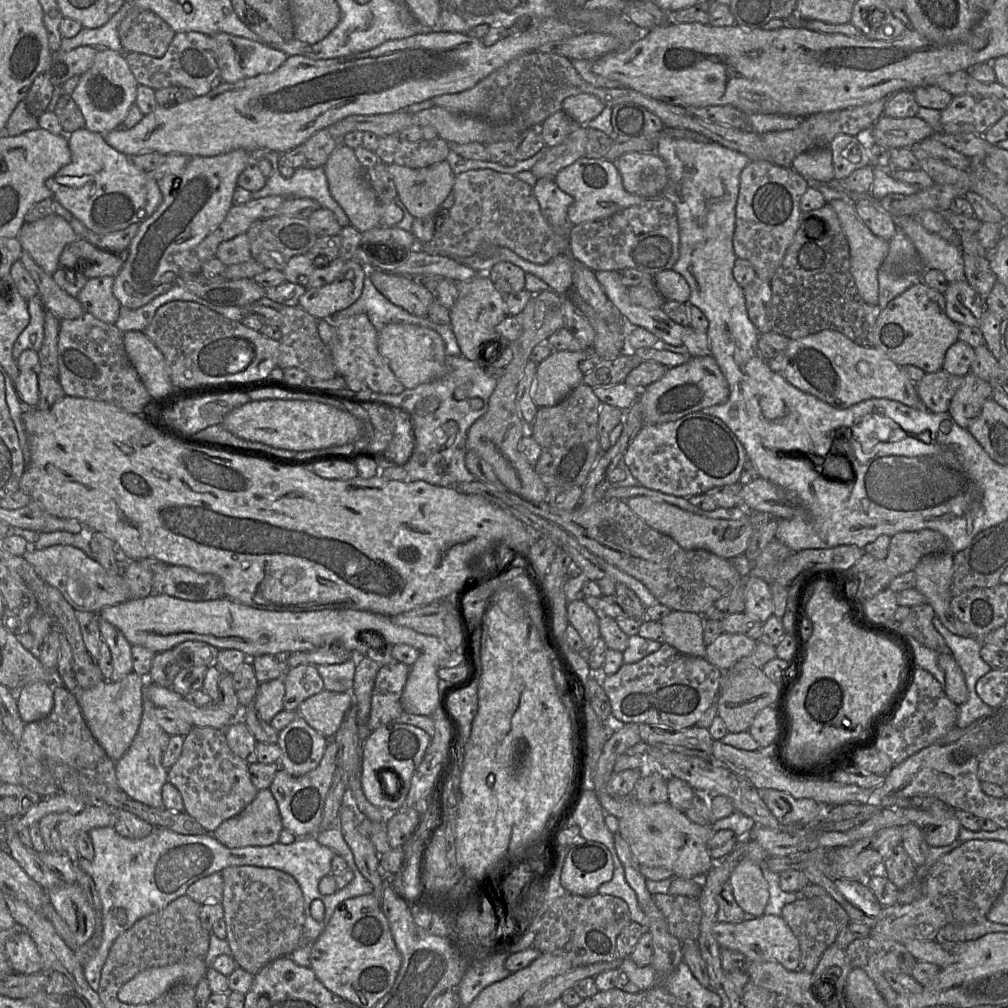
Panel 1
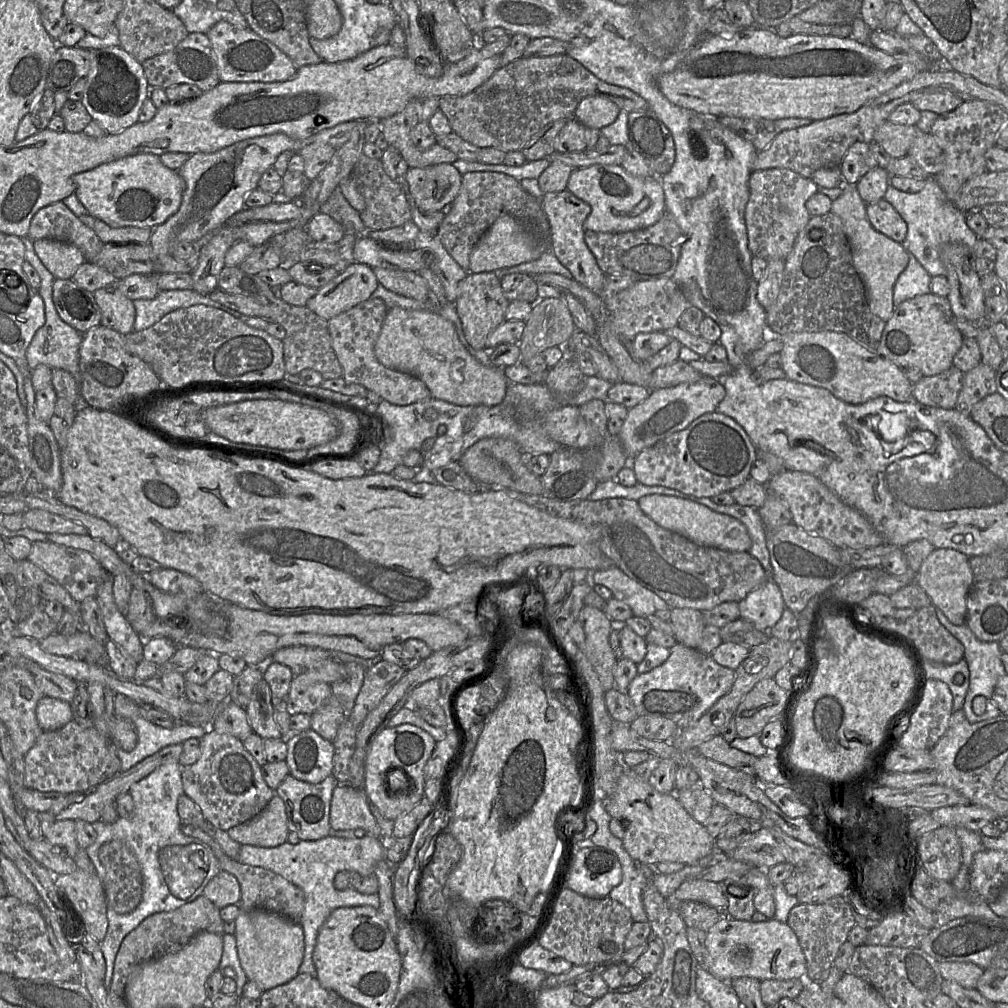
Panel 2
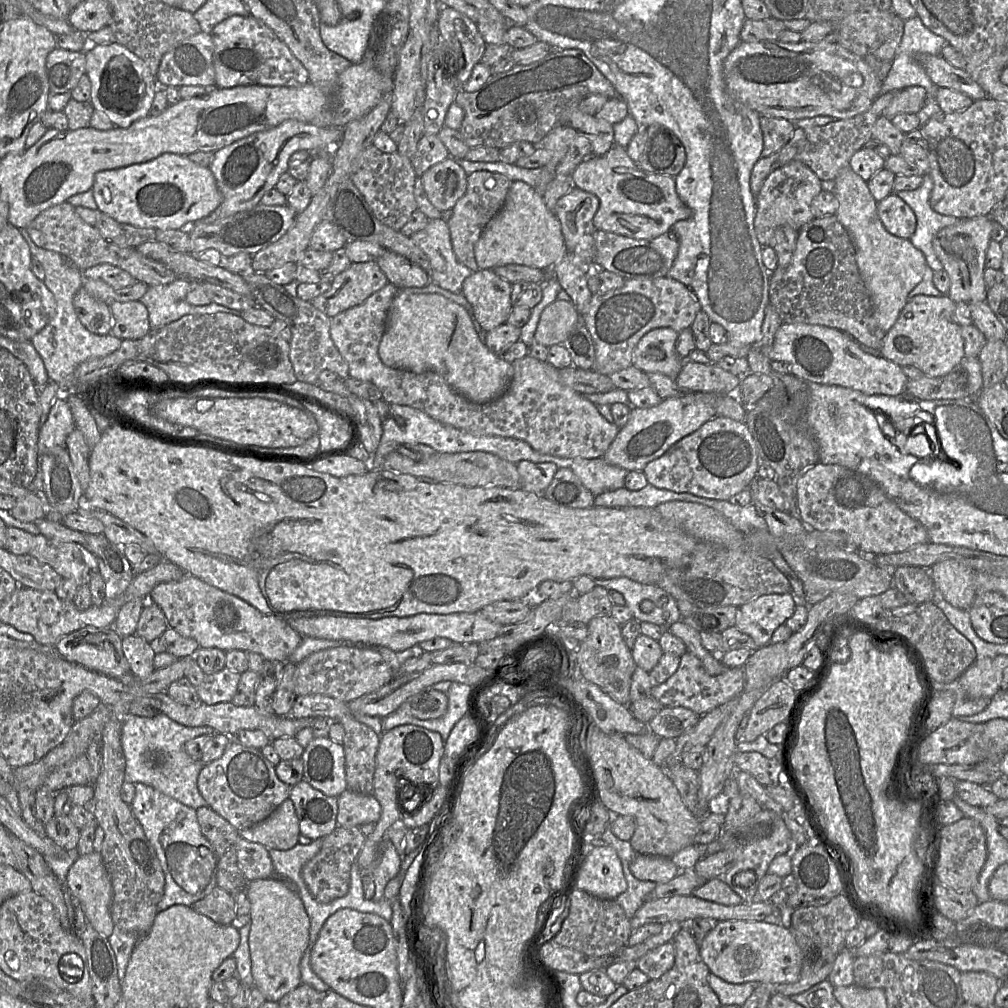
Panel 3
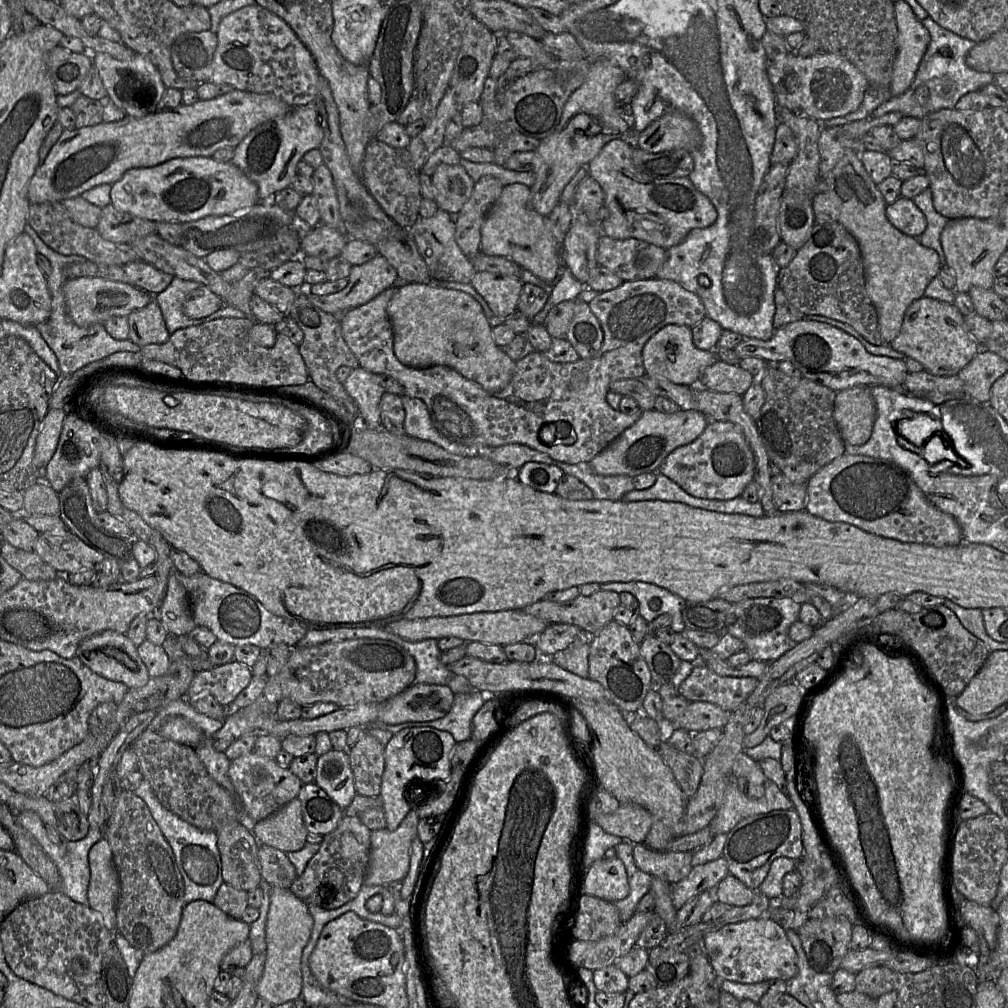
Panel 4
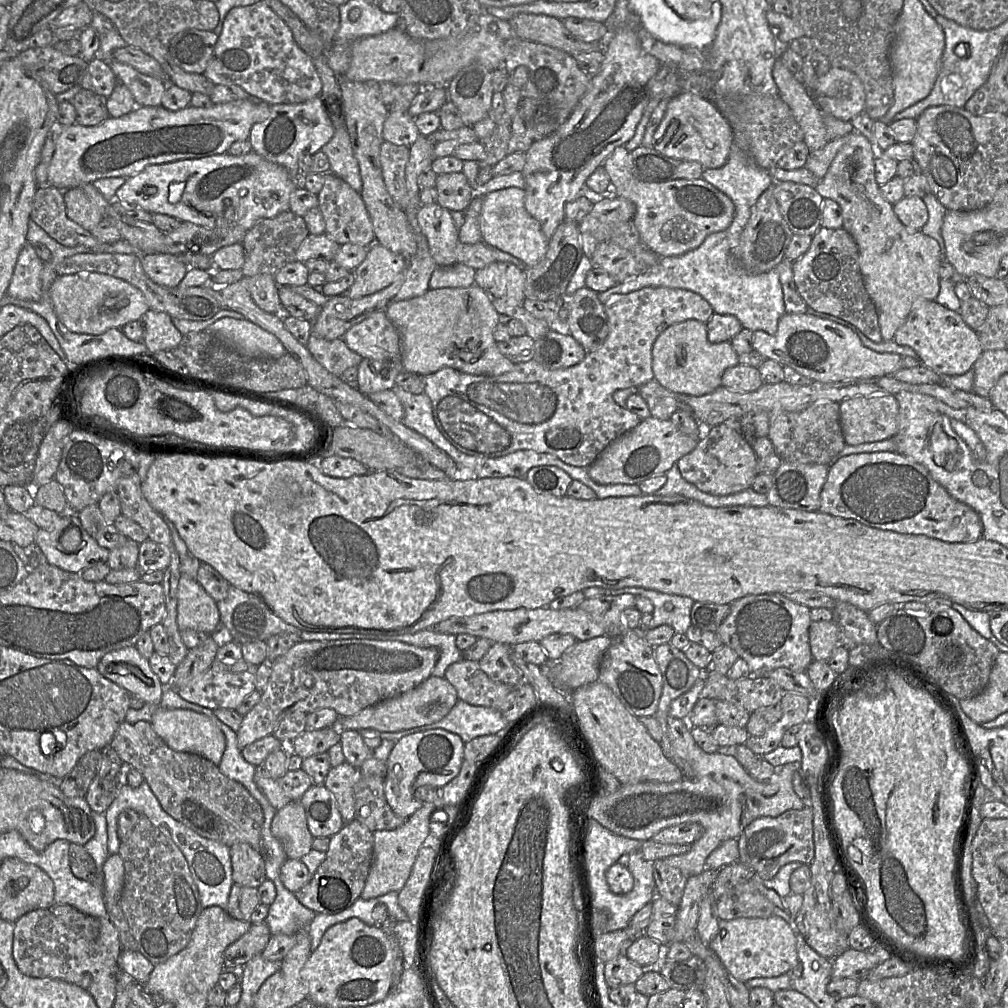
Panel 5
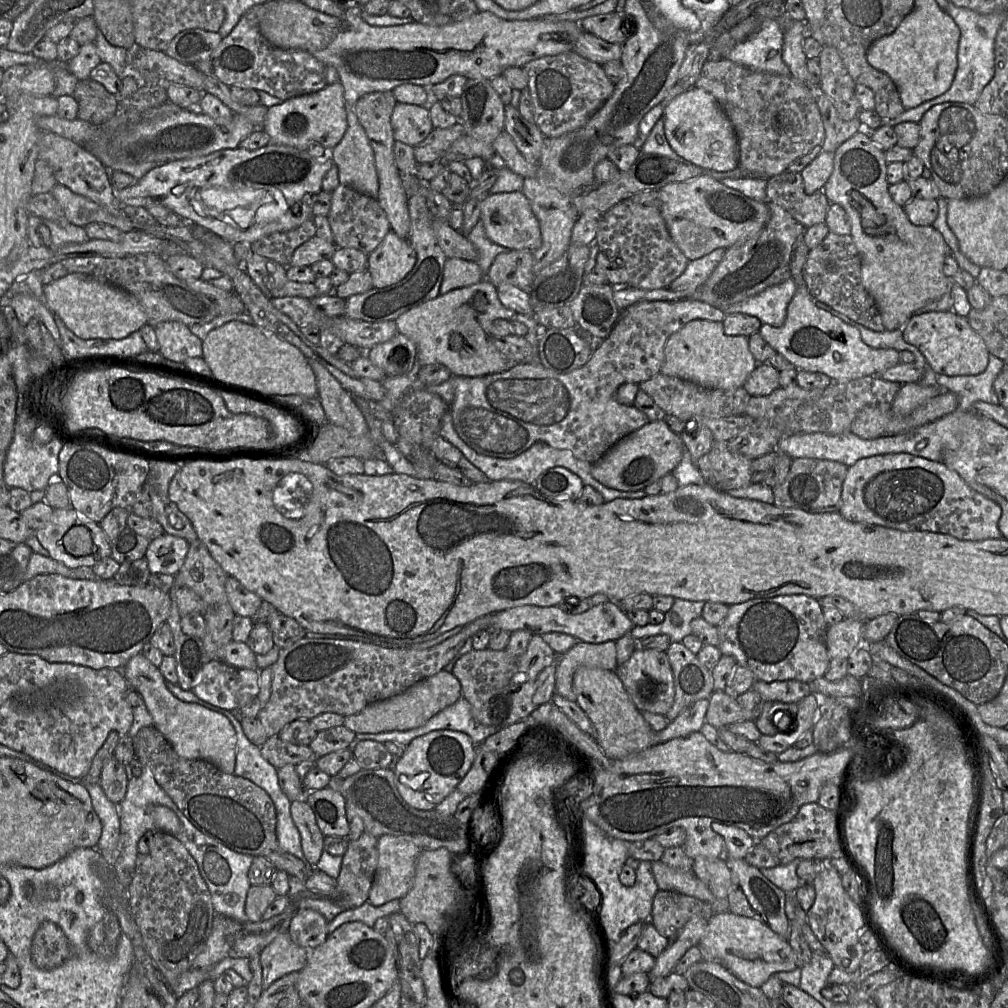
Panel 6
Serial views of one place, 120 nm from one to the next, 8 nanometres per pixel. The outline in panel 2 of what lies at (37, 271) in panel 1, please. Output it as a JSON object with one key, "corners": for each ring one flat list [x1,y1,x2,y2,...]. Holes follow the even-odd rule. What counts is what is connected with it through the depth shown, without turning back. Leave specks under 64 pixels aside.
{"corners":[[55,279,52,298,60,318,81,333,101,324,101,310,97,305,94,293,80,287,72,279]]}

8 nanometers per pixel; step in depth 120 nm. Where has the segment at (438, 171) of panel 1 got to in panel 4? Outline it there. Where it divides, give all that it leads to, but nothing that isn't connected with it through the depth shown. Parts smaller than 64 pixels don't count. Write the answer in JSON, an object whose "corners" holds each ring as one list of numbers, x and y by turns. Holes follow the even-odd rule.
{"corners":[[440,164,430,177,438,209,459,213,474,189,474,181,461,164]]}

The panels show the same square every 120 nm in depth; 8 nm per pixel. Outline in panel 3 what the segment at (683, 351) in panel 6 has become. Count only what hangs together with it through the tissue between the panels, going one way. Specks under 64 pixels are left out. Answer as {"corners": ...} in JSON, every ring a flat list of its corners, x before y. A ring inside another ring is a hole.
{"corners":[[661,327,647,332,633,351,633,366,651,373,661,373,675,379,685,360,676,350,678,332,669,327]]}

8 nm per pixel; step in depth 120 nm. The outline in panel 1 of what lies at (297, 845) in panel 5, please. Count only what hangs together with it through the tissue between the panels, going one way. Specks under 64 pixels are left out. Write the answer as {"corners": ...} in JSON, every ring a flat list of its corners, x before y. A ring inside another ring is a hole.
{"corners":[[262,789,248,806,223,821,211,835,230,848,268,846,278,842,282,829,277,802,269,789]]}

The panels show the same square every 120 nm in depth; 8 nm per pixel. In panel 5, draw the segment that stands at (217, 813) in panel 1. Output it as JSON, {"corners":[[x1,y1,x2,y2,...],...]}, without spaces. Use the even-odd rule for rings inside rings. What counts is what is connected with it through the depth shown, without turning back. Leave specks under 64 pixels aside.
{"corners":[[257,767,254,782,277,811,291,802,299,801,314,785,312,778,301,769,288,771,280,778,272,778,262,767]]}

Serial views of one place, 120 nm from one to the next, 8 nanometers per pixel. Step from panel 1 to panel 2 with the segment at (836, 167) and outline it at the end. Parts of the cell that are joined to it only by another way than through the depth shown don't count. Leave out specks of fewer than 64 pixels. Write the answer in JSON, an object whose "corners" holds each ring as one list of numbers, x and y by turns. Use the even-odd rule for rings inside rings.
{"corners":[[855,142,844,156,839,169,844,184,856,184,869,170,877,167,877,161,868,143]]}

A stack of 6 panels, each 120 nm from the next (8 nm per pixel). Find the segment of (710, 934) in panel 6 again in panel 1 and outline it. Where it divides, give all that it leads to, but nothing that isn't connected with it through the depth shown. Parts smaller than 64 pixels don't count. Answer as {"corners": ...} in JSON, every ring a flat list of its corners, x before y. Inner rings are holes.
{"corners":[[762,915,741,923,715,922,712,935,721,948,741,953,747,961,774,962,788,971,800,966,800,947,797,938,779,916]]}

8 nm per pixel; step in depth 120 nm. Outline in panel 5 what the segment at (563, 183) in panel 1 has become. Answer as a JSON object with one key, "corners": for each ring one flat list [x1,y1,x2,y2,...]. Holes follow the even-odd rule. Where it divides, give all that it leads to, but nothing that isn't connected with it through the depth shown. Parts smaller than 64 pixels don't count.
{"corners":[[624,146,616,147,602,167,610,177,610,194,635,204,632,221,640,239,660,257,679,256,696,249,708,235,726,230,733,221,735,206,732,200,702,177,663,183,639,181,631,173,630,152]]}

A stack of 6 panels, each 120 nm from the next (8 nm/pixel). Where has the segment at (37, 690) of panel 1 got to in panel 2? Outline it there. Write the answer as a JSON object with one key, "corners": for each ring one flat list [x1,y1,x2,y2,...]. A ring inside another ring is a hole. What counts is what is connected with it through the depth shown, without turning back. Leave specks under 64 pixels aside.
{"corners":[[44,696,37,704,36,718,44,731,52,731,65,726,74,718,74,714,70,703]]}

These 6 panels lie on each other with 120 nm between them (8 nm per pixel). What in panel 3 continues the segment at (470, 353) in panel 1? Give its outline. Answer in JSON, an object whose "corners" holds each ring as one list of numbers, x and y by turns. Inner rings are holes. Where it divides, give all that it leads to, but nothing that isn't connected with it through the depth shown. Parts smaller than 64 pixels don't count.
{"corners":[[478,270,467,277,461,293,472,308,472,318,489,332,506,323,511,312,511,285,493,270]]}

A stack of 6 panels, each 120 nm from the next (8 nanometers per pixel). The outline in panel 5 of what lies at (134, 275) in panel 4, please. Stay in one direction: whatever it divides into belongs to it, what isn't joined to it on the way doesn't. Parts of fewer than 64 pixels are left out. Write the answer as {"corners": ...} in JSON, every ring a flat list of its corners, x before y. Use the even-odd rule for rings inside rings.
{"corners":[[146,254,140,260,147,276,167,288,177,287,189,269,180,257,171,254]]}

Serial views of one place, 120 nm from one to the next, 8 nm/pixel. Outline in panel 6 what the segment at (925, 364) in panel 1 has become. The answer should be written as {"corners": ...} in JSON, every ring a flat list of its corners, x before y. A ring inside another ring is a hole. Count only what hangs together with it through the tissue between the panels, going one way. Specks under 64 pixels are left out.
{"corners":[[930,311,913,315,902,328,903,339,920,350,935,373,947,376,977,375,988,366,990,353,967,317,954,311]]}

